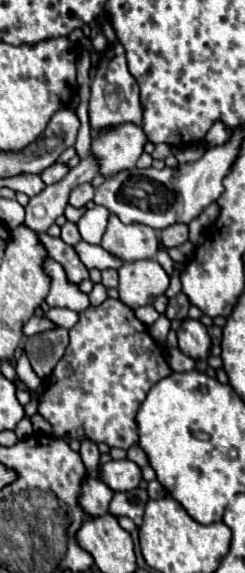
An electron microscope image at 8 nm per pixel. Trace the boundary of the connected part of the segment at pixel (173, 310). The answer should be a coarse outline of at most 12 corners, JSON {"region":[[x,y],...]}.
{"region":[[181,291],[169,299],[165,315],[169,319],[185,319],[189,299]]}

